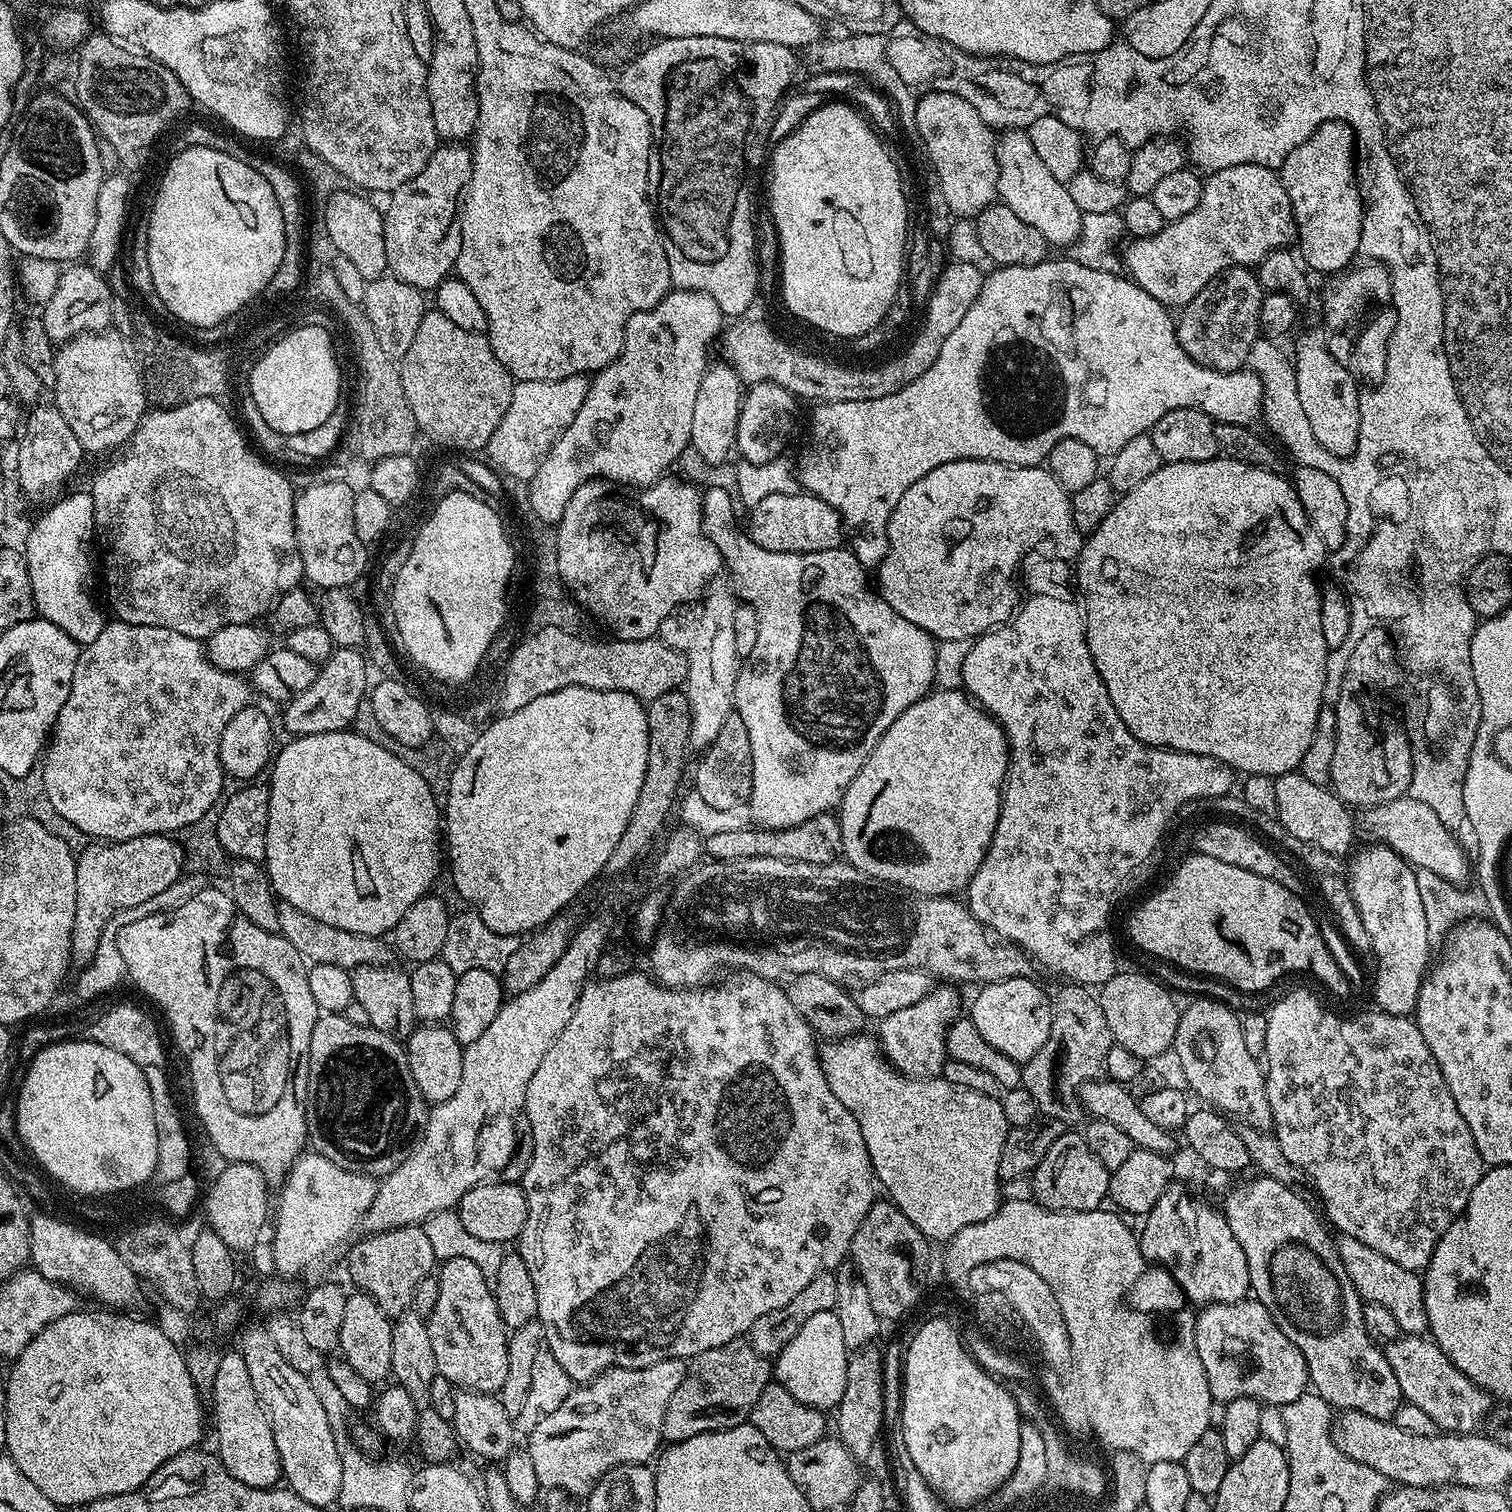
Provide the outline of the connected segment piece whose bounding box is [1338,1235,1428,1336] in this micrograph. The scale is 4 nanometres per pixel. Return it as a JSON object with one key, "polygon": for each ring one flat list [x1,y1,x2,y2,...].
{"polygon":[[1341,1235,1338,1240,1340,1257,1346,1266,1346,1274,1350,1274,1350,1282,1360,1292,1361,1300,1386,1306,1390,1314,1394,1314,1394,1322,1398,1322,1401,1333,1409,1336,1422,1336,1428,1332,1426,1318,1426,1302,1424,1301,1424,1282,1419,1272,1411,1272,1398,1266,1386,1254,1378,1254,1378,1250,1370,1250,1370,1246,1362,1246,1358,1238]]}

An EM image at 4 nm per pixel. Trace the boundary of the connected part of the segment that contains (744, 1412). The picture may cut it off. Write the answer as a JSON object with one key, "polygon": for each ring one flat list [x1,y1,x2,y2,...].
{"polygon":[[744,1338,726,1342,726,1346,714,1346,691,1357,687,1365,686,1378,674,1390,674,1398,666,1406,666,1418,662,1418,662,1437,668,1444,745,1423,751,1417,754,1402,758,1402,758,1394,774,1380,769,1357,758,1354]]}

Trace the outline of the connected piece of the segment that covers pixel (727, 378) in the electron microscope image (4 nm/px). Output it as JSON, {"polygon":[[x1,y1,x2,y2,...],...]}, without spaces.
{"polygon":[[709,363,704,372,698,386,698,398,694,401,694,415,690,421,691,451,696,451,708,464,720,464,728,455,733,455,742,399,740,375,727,363,719,363]]}

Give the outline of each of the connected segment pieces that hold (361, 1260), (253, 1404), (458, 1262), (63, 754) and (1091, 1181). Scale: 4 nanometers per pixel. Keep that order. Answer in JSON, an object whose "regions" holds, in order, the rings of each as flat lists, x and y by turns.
{"regions":[[[411,1224,385,1232,374,1232,363,1237,348,1252,348,1272,359,1291,365,1292,372,1301,380,1307,387,1316,395,1318,413,1307,412,1299,416,1296,416,1287,427,1278,433,1275,438,1261,434,1249,430,1247,430,1238,426,1238,423,1227]],[[225,1351,221,1355,210,1403,216,1411,216,1444,220,1447,218,1455,226,1470,230,1470,238,1482,246,1482,246,1486,277,1487,282,1480,278,1446,274,1446,274,1434,258,1394,254,1394,246,1358,242,1358,239,1351]],[[450,1258,443,1261,438,1268,438,1276,440,1272,440,1281,436,1284,436,1301,432,1304,432,1313,427,1313,428,1329,430,1330,430,1346,434,1346,434,1362,436,1363,436,1371,448,1379,457,1389,466,1392,484,1392,496,1394,504,1387,506,1382,506,1374,508,1373,508,1338,509,1333,504,1327,502,1318,498,1314,498,1306,496,1305,496,1295,492,1292,492,1284,482,1274,482,1270,478,1270,478,1266,474,1266,474,1262,468,1261,466,1258]],[[117,619,105,623,102,634,98,634,94,642,81,647,80,657,74,666,70,698,66,698,66,706,62,706,58,714,42,756,42,787,50,798,50,806,54,806,54,810,58,810,58,814,62,814,66,822,78,826,78,830,82,830,85,836,100,842,179,833,189,824,198,822,221,803,222,793,225,791,224,780,226,781,226,773,220,761,222,730,226,730,226,722,230,722,230,718,234,718,238,710,249,707,251,700,248,699,251,696,254,696,254,692,249,681,235,672,218,670,218,666,210,662,205,645,201,641,186,634,178,634,178,630,166,630,162,626,127,624]],[[1066,1130,1046,1150,1046,1158,1038,1162,1038,1166,1030,1174,1032,1192,1036,1203,1052,1212,1095,1212,1101,1207,1103,1200,1109,1199,1108,1182,1110,1169,1102,1166,1090,1146,1086,1146,1083,1135,1076,1130]]]}

